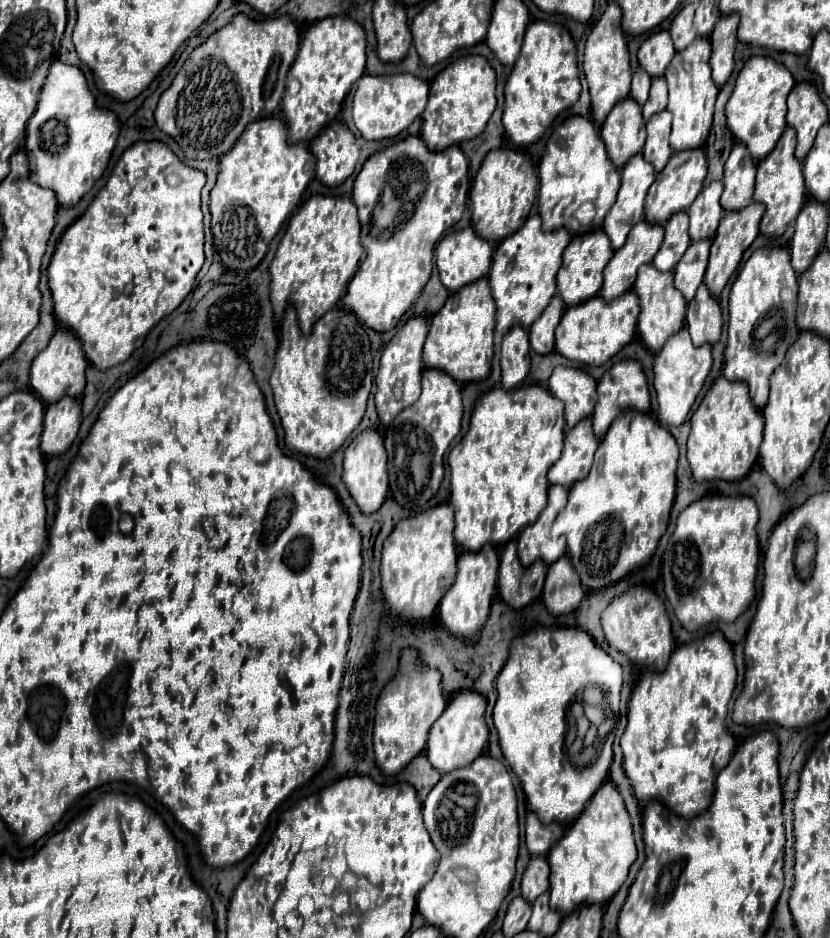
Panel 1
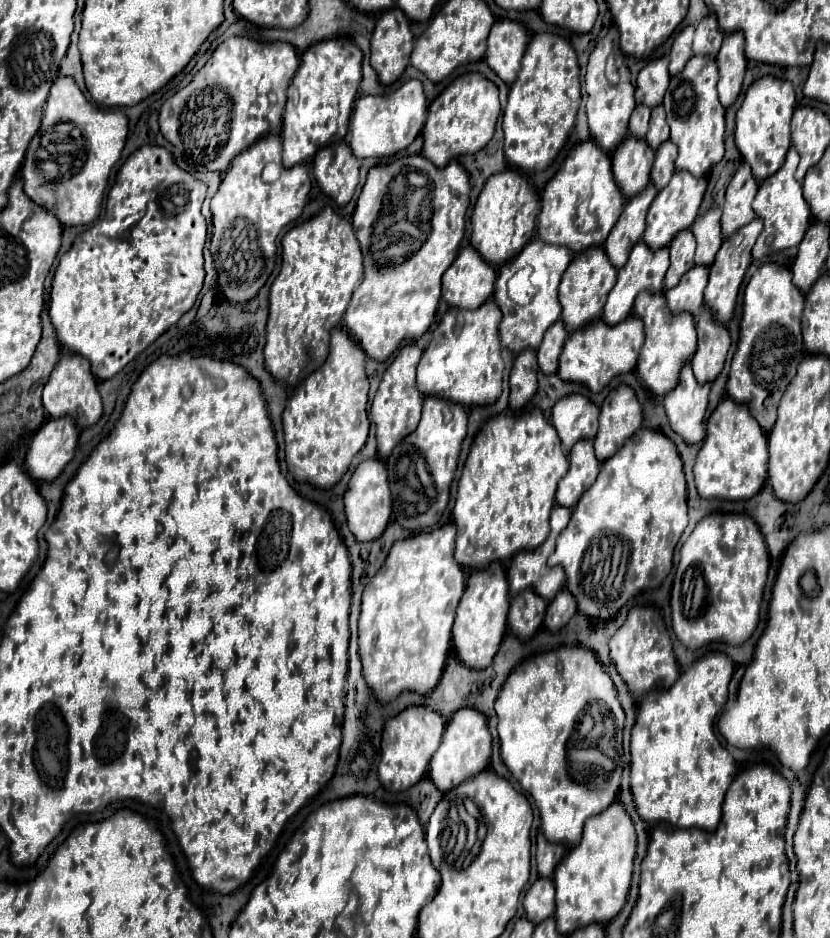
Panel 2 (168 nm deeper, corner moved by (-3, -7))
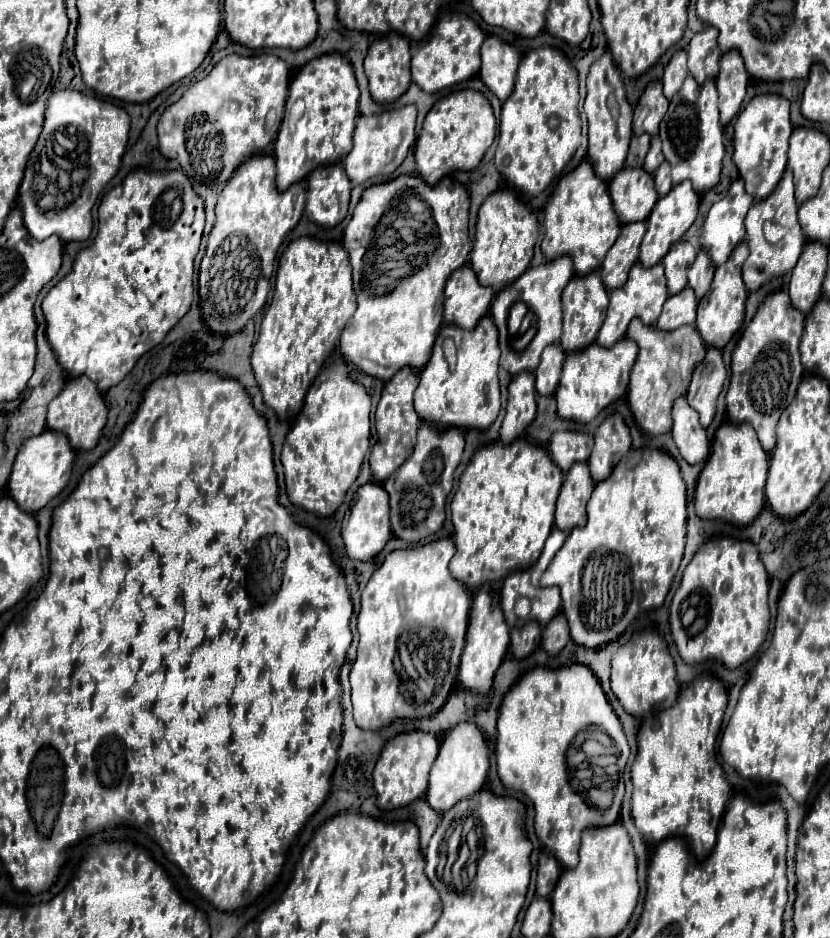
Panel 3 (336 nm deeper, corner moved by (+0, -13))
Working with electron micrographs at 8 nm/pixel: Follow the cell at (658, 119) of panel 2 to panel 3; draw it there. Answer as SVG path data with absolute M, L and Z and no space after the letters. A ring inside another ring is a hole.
M652 137L652 143L650 143L650 151L646 155L646 161L644 161L644 169L648 173L654 173L656 167L660 167L660 163L664 161L664 155L662 155L662 145L660 145L660 137Z

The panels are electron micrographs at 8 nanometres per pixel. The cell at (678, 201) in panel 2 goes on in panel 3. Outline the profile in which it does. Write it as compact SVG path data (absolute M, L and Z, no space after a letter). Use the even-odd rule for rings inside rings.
M684 181L684 183L674 185L674 189L668 195L658 199L654 211L648 217L648 229L646 229L646 235L644 235L642 245L640 245L640 263L644 267L658 265L662 261L662 257L668 253L668 249L676 241L680 241L682 235L690 229L696 215L698 215L698 193L694 191L692 183Z

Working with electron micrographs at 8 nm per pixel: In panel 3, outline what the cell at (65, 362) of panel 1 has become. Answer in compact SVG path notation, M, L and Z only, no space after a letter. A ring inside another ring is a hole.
M82 375L78 379L70 379L62 389L62 393L48 405L48 429L60 431L62 435L66 435L74 449L90 451L96 447L100 439L100 433L106 425L106 415L108 415L108 409L104 405L102 393L96 389L92 379Z

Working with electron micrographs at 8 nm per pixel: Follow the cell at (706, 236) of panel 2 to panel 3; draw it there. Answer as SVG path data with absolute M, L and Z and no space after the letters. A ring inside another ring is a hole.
M698 251L698 257L688 273L688 285L694 289L696 299L702 299L708 293L708 287L714 279L714 263L710 261L710 257L704 251Z

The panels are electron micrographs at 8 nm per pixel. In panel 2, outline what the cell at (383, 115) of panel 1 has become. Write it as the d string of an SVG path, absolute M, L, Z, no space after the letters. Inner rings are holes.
M419 79L403 83L389 95L359 95L351 119L351 141L349 147L355 157L389 157L409 147L421 133L427 119L427 99Z

